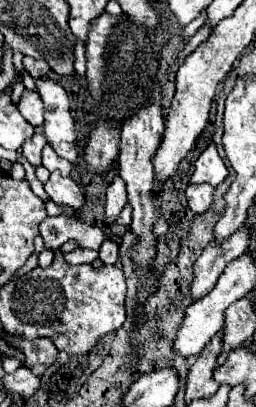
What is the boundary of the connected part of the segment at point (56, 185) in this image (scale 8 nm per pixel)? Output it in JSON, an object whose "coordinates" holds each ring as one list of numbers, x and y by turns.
{"coordinates":[[58,172,50,174,48,182,44,184,44,190,58,206,72,206,78,210,84,204,84,194,80,192,80,186,72,178,64,178]]}

